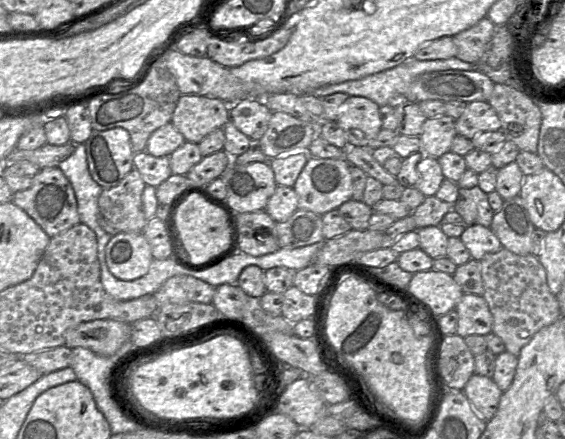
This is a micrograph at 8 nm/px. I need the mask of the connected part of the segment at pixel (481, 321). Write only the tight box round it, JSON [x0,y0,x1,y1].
[455,294,493,338]

